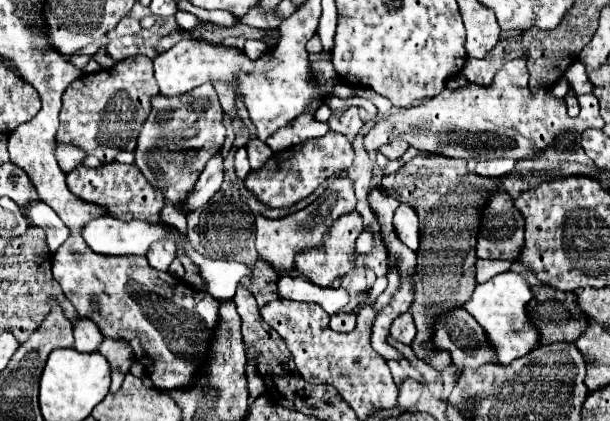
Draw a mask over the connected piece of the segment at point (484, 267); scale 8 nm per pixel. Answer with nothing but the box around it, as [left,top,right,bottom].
[475,260,509,284]

